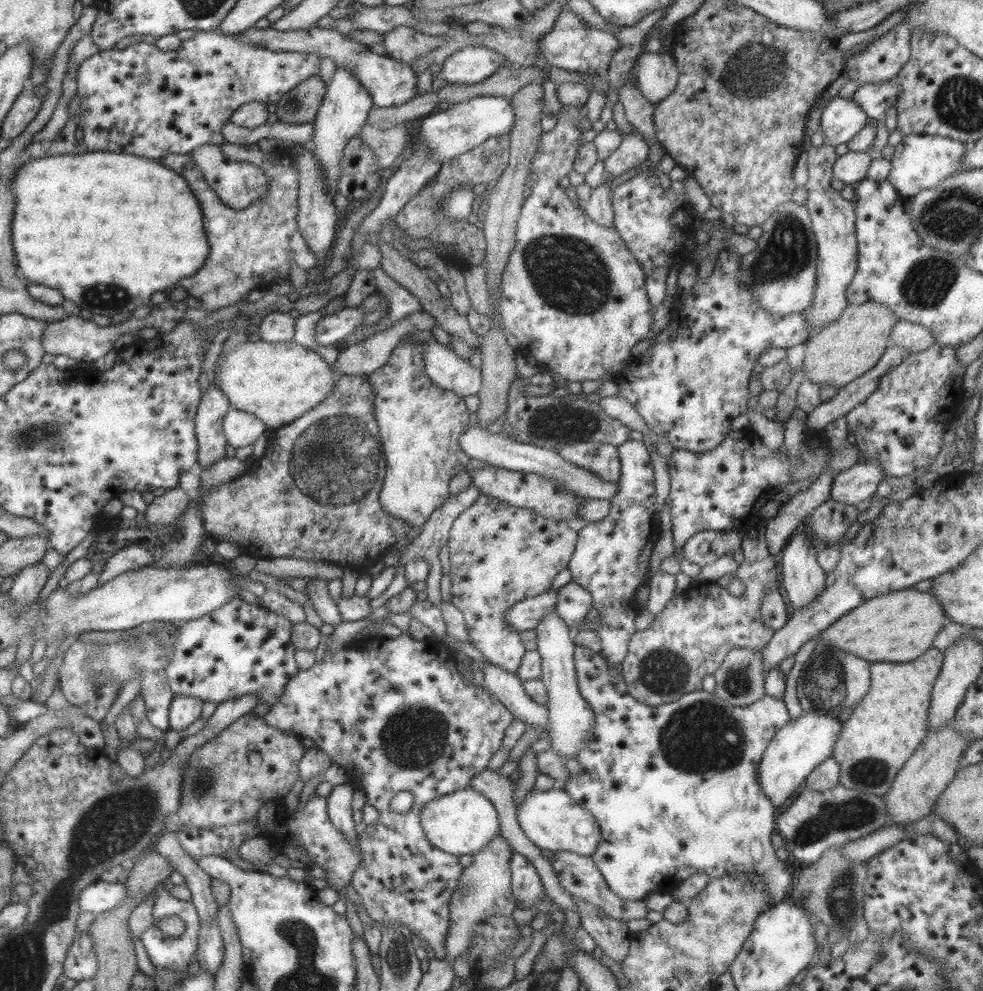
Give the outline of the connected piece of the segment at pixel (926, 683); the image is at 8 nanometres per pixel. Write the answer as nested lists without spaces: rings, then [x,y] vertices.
[[[931,647],[909,662],[870,662],[871,688],[852,707],[833,745],[831,757],[839,765],[838,784],[875,796],[884,795],[903,763],[927,733],[930,692],[944,654]]]

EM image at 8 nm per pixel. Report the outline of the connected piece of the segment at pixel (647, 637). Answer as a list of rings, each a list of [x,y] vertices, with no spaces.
[[[755,526],[743,533],[740,551],[737,554],[738,568],[734,573],[745,587],[741,595],[735,597],[715,581],[694,582],[683,592],[674,594],[665,604],[661,613],[656,614],[646,630],[635,632],[627,645],[627,652],[620,662],[620,673],[626,682],[626,691],[637,702],[645,706],[659,706],[681,698],[683,694],[701,689],[701,680],[713,674],[724,656],[731,649],[742,648],[751,652],[761,650],[772,636],[772,630],[761,624],[760,606],[766,592],[776,584],[777,570],[773,556],[768,552],[764,540],[764,526]]]

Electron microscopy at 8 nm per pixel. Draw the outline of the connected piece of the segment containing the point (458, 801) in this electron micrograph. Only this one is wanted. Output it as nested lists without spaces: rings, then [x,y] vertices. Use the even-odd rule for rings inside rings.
[[[469,786],[426,802],[418,812],[418,817],[428,843],[457,857],[477,852],[500,832],[494,806]]]

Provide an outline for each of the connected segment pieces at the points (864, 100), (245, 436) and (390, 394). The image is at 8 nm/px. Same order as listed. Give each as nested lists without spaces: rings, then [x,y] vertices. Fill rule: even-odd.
[[[889,81],[858,87],[850,98],[860,104],[862,111],[869,119],[882,119],[883,112],[891,104],[894,106],[897,94],[899,94],[899,87]]]
[[[229,409],[223,417],[222,429],[226,444],[237,449],[255,442],[266,426],[248,412]]]
[[[399,341],[391,351],[387,362],[373,372],[367,374],[372,384],[375,398],[374,415],[380,434],[383,451],[383,480],[379,492],[379,505],[383,511],[411,528],[422,527],[427,518],[450,498],[447,484],[449,479],[466,468],[469,457],[459,448],[458,436],[469,426],[469,412],[463,397],[454,392],[439,388],[425,374],[422,361],[422,344],[414,341]]]

